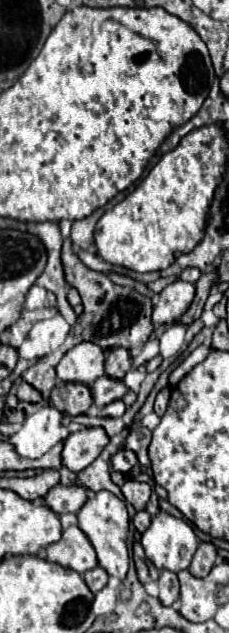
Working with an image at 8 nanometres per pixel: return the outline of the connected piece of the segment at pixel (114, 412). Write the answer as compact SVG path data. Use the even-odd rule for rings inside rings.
M116 400L116 402L108 404L106 408L102 408L102 414L110 416L110 418L120 418L124 412L126 412L126 406L124 406L122 400Z

